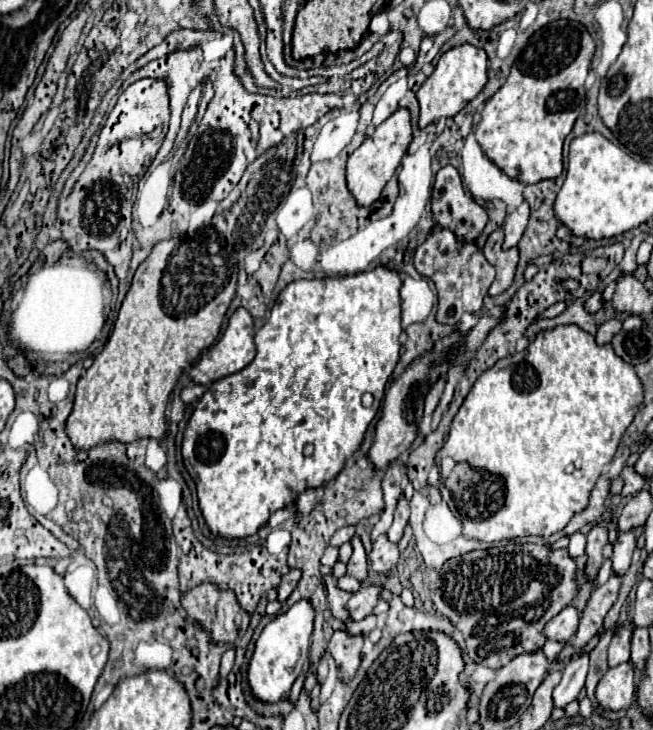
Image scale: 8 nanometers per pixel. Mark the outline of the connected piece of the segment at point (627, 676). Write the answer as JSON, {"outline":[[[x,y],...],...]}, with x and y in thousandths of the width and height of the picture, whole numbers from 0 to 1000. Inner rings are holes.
{"outline":[[[965,907],[934,915],[913,940],[913,959],[925,973],[959,973],[974,948],[971,915]]]}

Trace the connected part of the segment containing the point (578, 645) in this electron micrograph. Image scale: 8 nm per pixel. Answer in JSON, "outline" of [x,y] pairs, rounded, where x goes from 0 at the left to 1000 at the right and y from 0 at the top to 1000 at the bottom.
{"outline":[[[937,786],[925,803],[916,803],[904,814],[897,833],[891,836],[891,844],[888,844],[885,866],[864,882],[864,890],[858,893],[855,907],[885,899],[891,893],[891,888],[904,879],[904,874],[913,871],[913,866],[922,860],[922,852],[925,852],[931,836],[940,830],[943,819],[946,819],[946,805],[949,805],[949,789]]]}

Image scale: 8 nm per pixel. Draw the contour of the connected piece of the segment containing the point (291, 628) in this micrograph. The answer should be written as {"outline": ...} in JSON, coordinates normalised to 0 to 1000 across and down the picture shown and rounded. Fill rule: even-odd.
{"outline":[[[456,822],[435,841],[426,841],[401,866],[392,879],[380,912],[380,934],[386,951],[404,962],[426,962],[444,951],[450,932],[459,926],[466,910],[472,907],[475,871],[481,863],[481,833],[472,822]]]}

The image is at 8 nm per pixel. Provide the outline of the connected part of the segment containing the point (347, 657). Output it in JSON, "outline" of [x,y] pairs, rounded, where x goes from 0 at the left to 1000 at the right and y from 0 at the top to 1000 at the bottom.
{"outline":[[[511,866],[502,882],[515,910],[521,912],[524,932],[539,932],[542,921],[551,912],[551,890],[554,890],[554,871],[533,871],[530,866]]]}

